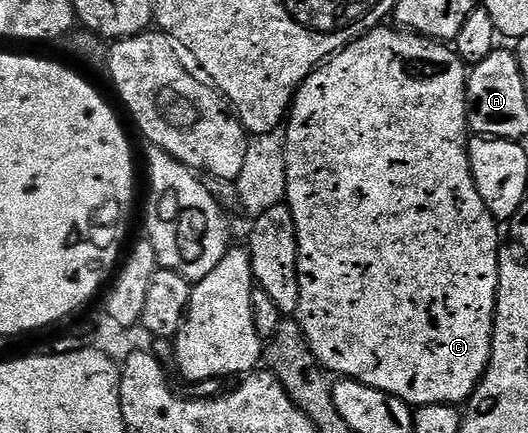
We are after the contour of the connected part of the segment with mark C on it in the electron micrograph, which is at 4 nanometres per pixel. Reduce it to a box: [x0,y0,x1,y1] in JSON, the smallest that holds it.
[285,25,499,409]

